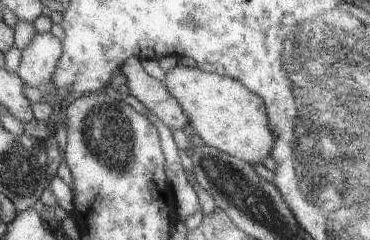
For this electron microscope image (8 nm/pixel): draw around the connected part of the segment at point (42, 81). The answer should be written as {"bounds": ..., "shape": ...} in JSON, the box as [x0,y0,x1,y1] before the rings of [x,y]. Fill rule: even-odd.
{"bounds":[16,32,61,92],"shape":[[[51,32],[36,33],[20,49],[20,62],[16,74],[25,85],[44,92],[57,90],[52,83],[52,73],[61,55],[61,42]]]}

